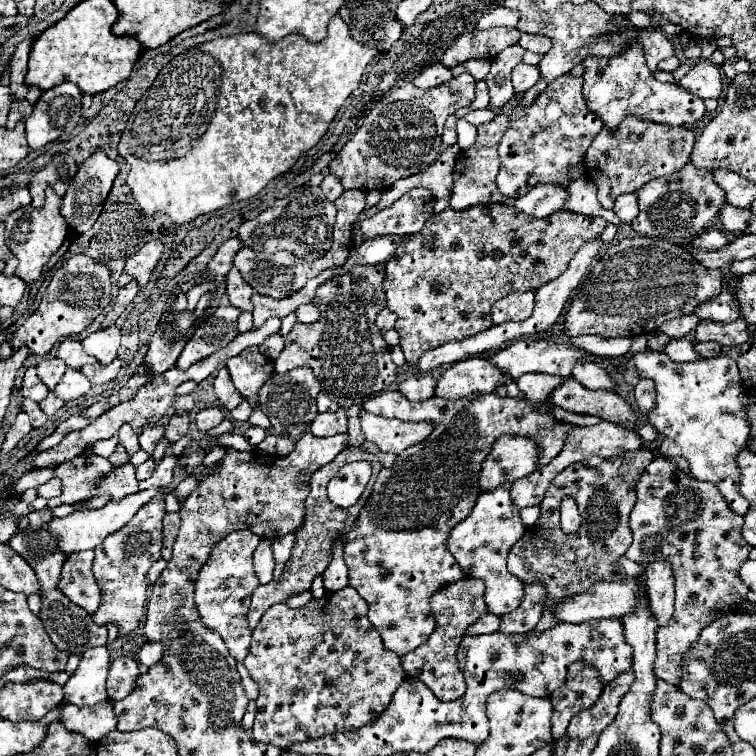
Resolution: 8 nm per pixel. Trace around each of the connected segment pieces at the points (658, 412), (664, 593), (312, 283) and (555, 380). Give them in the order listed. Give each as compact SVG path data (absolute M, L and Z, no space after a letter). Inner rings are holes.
M646 349L642 353L634 355L634 365L640 373L640 377L648 377L654 381L656 385L656 409L650 415L650 423L662 433L664 441L662 441L659 452L663 456L676 457L680 456L690 463L690 471L693 477L700 481L710 481L714 483L724 495L726 495L726 503L730 505L730 509L738 515L746 515L750 503L742 497L740 493L740 469L736 465L736 455L748 447L748 435L750 435L750 423L746 417L746 391L742 387L740 375L738 375L738 365L734 359L730 357L714 357L712 359L712 393L708 391L708 383L704 381L704 367L702 367L702 359L692 361L692 363L676 363L672 361L664 351L652 351Z
M658 559L646 565L646 593L650 599L650 609L658 625L668 623L674 611L674 575L666 559Z
M342 267L328 269L328 271L320 273L318 277L310 279L300 291L281 300L270 299L270 297L264 297L264 295L254 293L254 295L252 295L252 303L254 303L254 329L260 327L260 325L262 325L266 319L270 319L270 317L286 317L288 313L296 311L300 305L310 303L310 301L314 299L316 287L322 285L324 281L340 275L340 273L342 273Z
M532 373L532 375L518 377L516 385L524 393L524 397L530 399L532 403L546 403L546 401L550 401L552 391L562 385L562 381L564 381L562 377L552 377L552 375L544 375L544 373Z

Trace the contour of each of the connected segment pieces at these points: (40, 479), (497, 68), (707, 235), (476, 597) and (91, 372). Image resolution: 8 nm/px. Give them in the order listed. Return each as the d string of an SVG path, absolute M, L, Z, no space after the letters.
M38 467L38 469L34 469L34 471L26 473L26 475L22 475L22 477L16 481L16 485L14 485L14 491L18 491L18 493L24 493L26 489L40 487L42 483L50 481L52 477L56 477L54 469L56 469L56 467Z
M520 45L504 49L492 63L490 73L486 75L486 85L490 93L490 109L502 109L510 99L514 99L514 89L510 83L512 69L522 61L524 49Z
M710 227L708 231L704 231L692 239L692 245L700 247L700 249L716 249L716 247L724 247L726 243L728 243L726 235L722 231L718 231L716 227Z
M466 577L460 583L444 587L444 591L438 591L432 595L432 613L436 615L436 631L430 635L426 645L418 647L416 651L402 657L402 667L410 677L420 679L438 699L442 701L454 701L466 691L464 675L456 661L456 651L460 647L462 637L466 635L466 629L476 623L482 615L488 613L488 607L484 603L484 581Z
M116 359L110 365L100 365L100 363L88 365L88 367L82 369L82 373L90 379L92 385L104 385L104 383L110 383L112 379L116 379L120 367L122 367L122 361Z

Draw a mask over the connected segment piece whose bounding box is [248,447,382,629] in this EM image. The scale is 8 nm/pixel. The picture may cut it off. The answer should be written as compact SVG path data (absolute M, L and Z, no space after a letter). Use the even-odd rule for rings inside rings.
M346 447L332 463L324 465L320 471L316 471L316 475L312 475L312 481L310 481L310 495L308 495L308 499L306 499L306 523L304 523L304 527L296 533L296 543L294 543L294 547L292 547L292 557L290 557L290 561L288 561L288 567L286 567L286 571L284 571L282 579L280 579L280 581L270 581L268 585L260 585L260 587L254 591L254 595L252 595L252 605L250 605L250 613L248 613L250 629L254 629L254 627L258 625L260 617L264 615L264 611L266 611L268 607L272 607L274 603L284 603L284 601L288 601L288 597L292 597L292 595L296 595L296 593L310 591L312 581L314 581L318 575L322 575L324 569L328 567L328 563L330 563L330 559L332 559L334 543L340 541L340 539L344 539L344 535L354 527L354 523L356 523L356 519L358 519L358 515L360 515L364 503L368 501L368 497L370 497L370 493L372 493L372 485L374 485L378 473L380 473L380 469L382 469L382 465L380 465L380 461L378 461L372 453L368 453L368 451L364 451L364 449L358 449L358 447ZM352 461L368 461L368 463L372 465L372 481L368 483L366 491L362 493L362 499L360 499L354 507L342 509L342 507L338 507L338 505L334 505L334 503L328 501L326 485L328 485L328 481L332 479L332 475L334 475L342 465L352 463Z

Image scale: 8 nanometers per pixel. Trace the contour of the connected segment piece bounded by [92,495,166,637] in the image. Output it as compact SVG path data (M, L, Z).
M156 495L146 505L140 507L140 511L120 529L110 533L102 545L94 549L96 557L92 563L92 571L96 577L96 583L102 591L104 603L100 605L100 611L92 615L96 625L108 625L114 623L118 627L118 633L122 637L130 637L138 625L140 619L146 613L148 603L148 579L146 573L160 559L162 549L162 517L164 517L164 495Z

